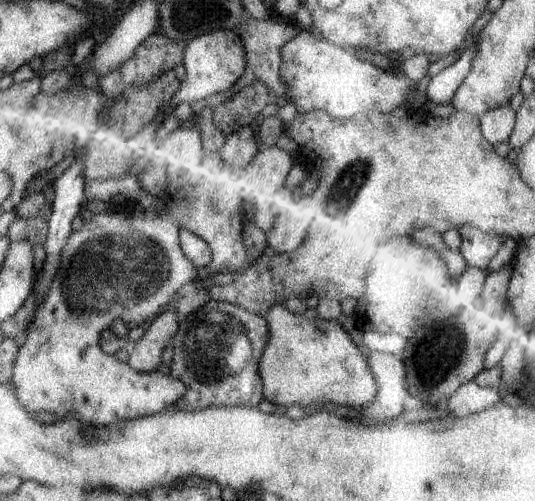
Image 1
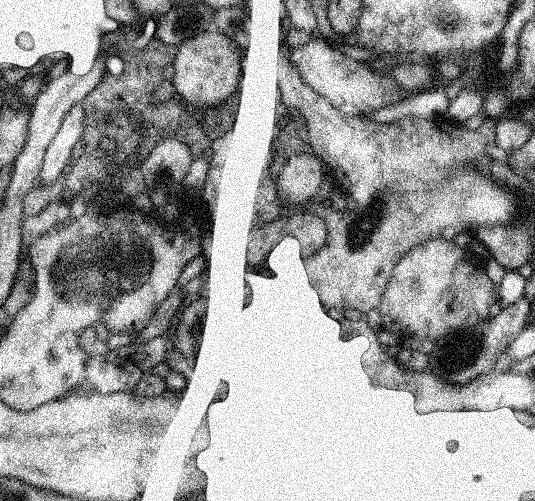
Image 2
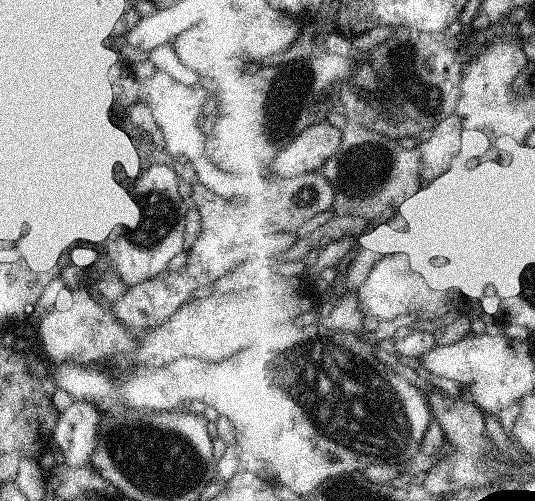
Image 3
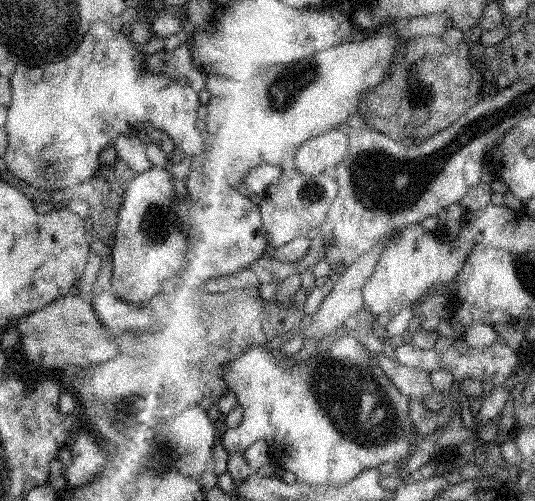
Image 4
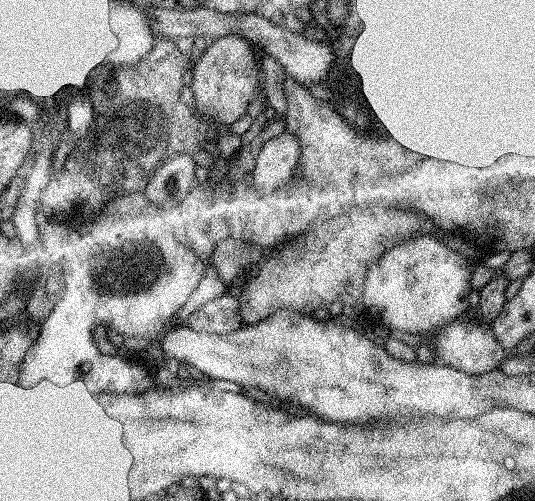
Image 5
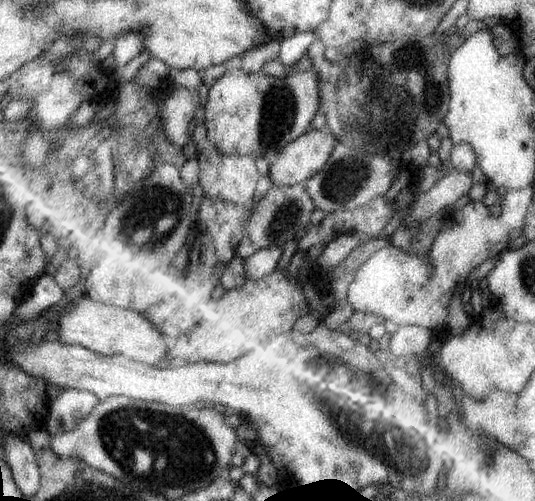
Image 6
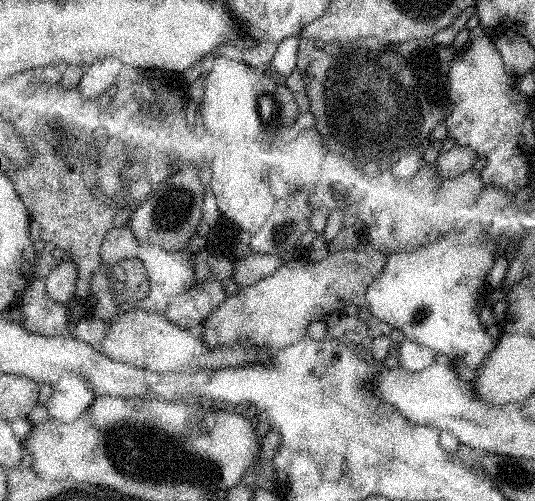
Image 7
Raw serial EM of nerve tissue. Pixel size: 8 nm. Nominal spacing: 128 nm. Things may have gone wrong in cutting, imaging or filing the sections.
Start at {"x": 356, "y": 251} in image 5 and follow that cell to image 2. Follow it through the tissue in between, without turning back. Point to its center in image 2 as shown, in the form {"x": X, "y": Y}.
{"x": 417, "y": 179}

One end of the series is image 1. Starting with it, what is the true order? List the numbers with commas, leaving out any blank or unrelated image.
1, 2, 5, 7, 6, 3, 4

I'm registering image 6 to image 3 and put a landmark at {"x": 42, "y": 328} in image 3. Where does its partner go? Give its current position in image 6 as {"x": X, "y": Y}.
{"x": 45, "y": 318}

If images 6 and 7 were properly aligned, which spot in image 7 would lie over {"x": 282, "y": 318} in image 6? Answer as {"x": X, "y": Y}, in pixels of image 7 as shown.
{"x": 292, "y": 319}

